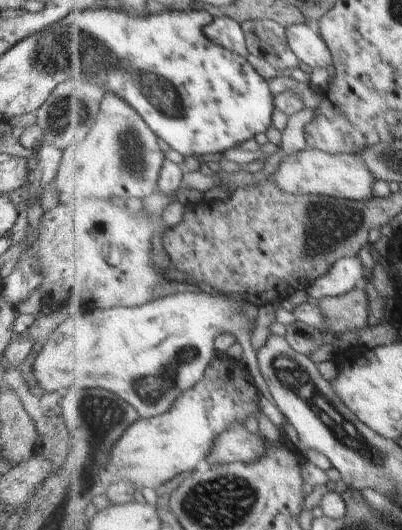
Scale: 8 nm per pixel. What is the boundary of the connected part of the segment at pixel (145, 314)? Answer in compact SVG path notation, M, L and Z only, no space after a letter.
M176 287L175 289L168 289L166 292L160 293L159 296L150 303L138 307L120 306L103 310L95 308L93 310L86 311L83 316L69 316L69 318L67 318L63 323L58 324L58 327L51 332L50 338L47 339L45 343L42 343L42 351L39 351L38 355L35 356L34 367L32 370L35 375L35 384L38 384L39 388L41 388L43 392L57 396L69 392L71 389L79 389L80 391L83 389L109 389L117 394L120 394L130 403L135 404L138 407L143 419L160 417L161 415L165 415L166 412L169 412L175 404L179 402L180 397L185 395L187 391L193 390L195 387L199 386L203 380L205 380L208 375L209 368L213 363L213 357L218 354L215 349L215 340L217 340L217 336L225 330L235 336L236 341L241 344L243 348L241 362L249 368L251 377L253 378L253 381L255 381L255 384L257 384L257 388L259 388L261 395L265 396L265 394L267 394L267 396L269 396L269 400L273 400L276 404L276 401L270 392L270 388L268 387L267 380L261 372L257 352L252 348L253 336L250 334L254 329L254 322L255 320L248 318L245 314L243 314L243 312L241 312L241 304L239 304L239 302L235 302L235 300L231 300L231 298L228 300L227 298L221 296L211 296L209 293L204 293L201 290L190 287Z

